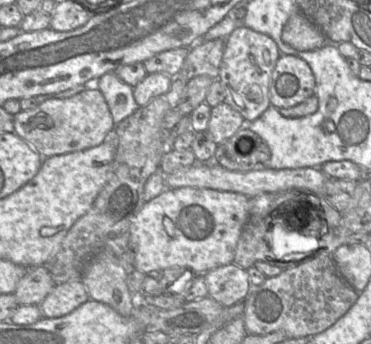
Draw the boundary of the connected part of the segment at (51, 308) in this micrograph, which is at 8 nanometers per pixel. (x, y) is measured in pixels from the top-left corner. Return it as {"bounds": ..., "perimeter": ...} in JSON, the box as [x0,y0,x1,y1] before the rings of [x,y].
{"bounds":[39,280,90,318],"perimeter":[[[82,280],[55,285],[39,304],[42,317],[57,318],[67,315],[90,300]]]}

